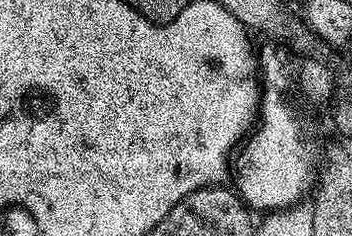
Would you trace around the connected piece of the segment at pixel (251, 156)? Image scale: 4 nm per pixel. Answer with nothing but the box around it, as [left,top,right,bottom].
[235,49,315,211]

